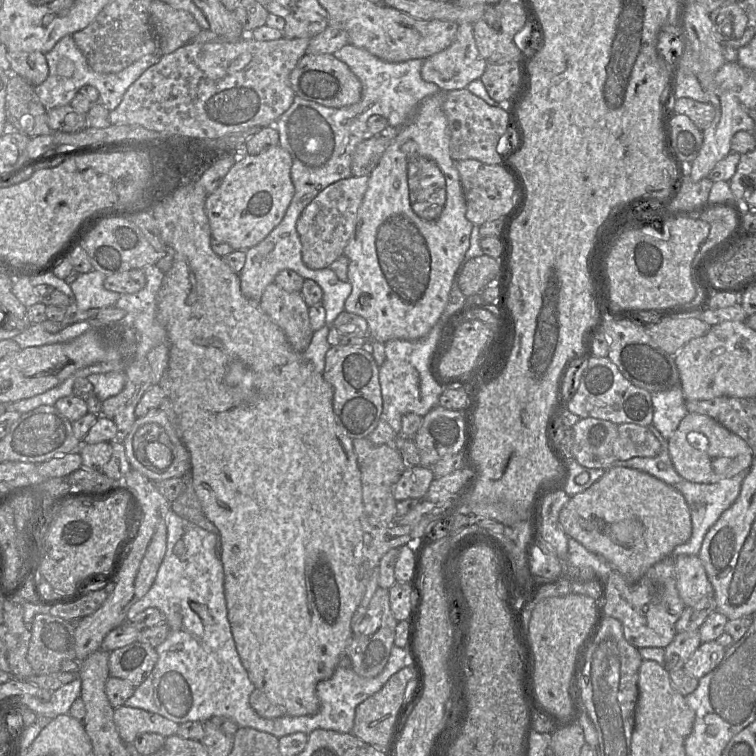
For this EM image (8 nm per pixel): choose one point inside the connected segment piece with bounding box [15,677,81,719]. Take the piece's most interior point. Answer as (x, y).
(62, 699)

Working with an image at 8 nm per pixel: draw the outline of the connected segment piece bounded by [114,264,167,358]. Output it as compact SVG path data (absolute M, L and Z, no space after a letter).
M156 264L142 268L146 285L133 294L122 294L114 307L126 311L125 323L137 334L134 357L146 357L147 353L161 343L167 343L165 328L157 319L157 296L164 274Z

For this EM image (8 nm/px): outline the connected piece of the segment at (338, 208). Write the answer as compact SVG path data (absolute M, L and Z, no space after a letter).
M351 176L338 180L309 203L296 223L302 245L302 260L311 269L328 268L339 256L352 237L357 223L357 212L367 190L369 176Z

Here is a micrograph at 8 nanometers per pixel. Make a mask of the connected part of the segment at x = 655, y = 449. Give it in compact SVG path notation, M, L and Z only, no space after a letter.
M618 424L618 436L613 443L613 454L617 459L654 457L659 452L660 442L647 426Z

